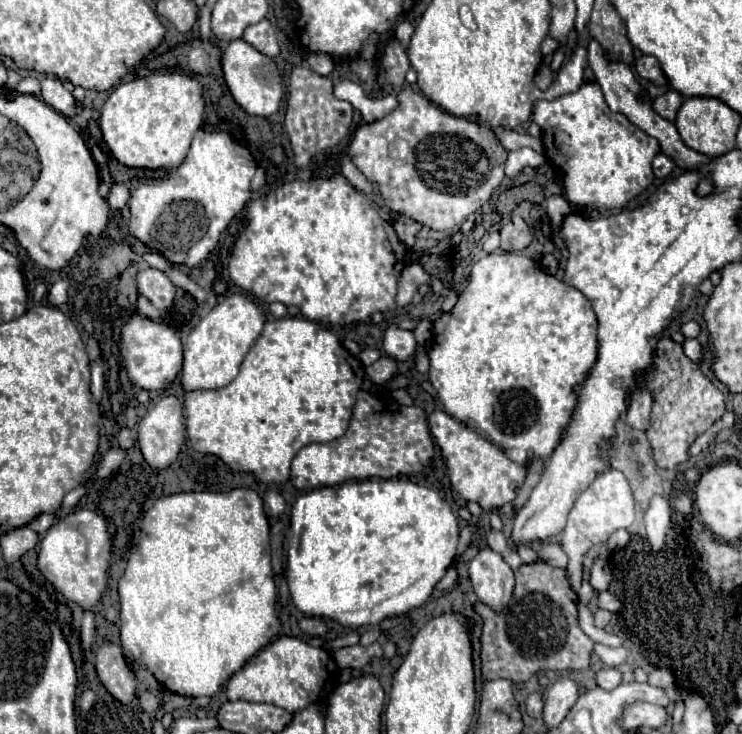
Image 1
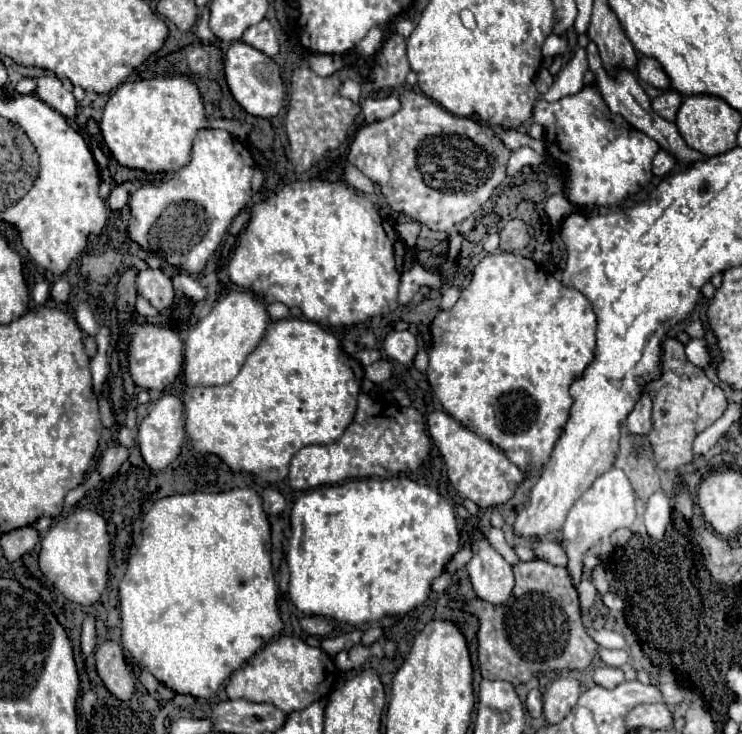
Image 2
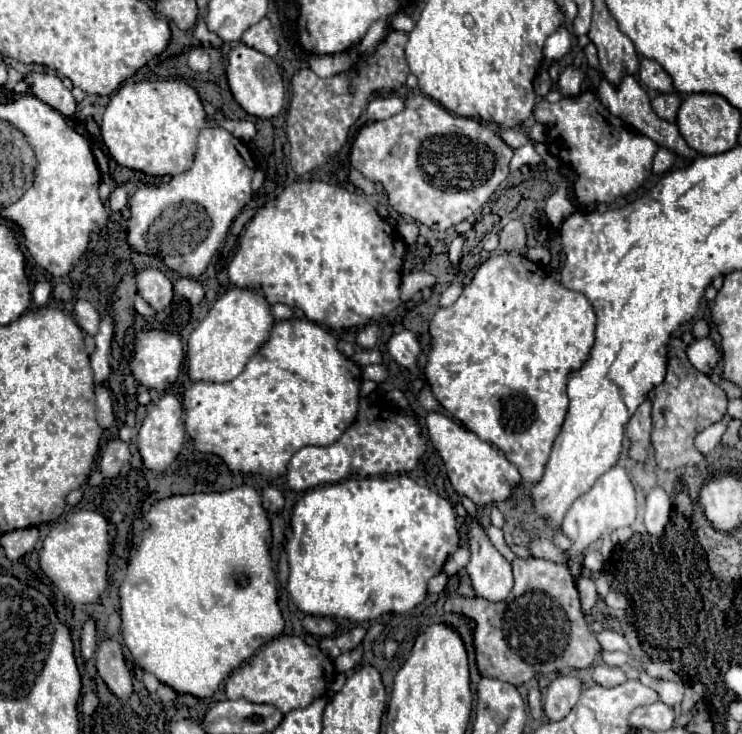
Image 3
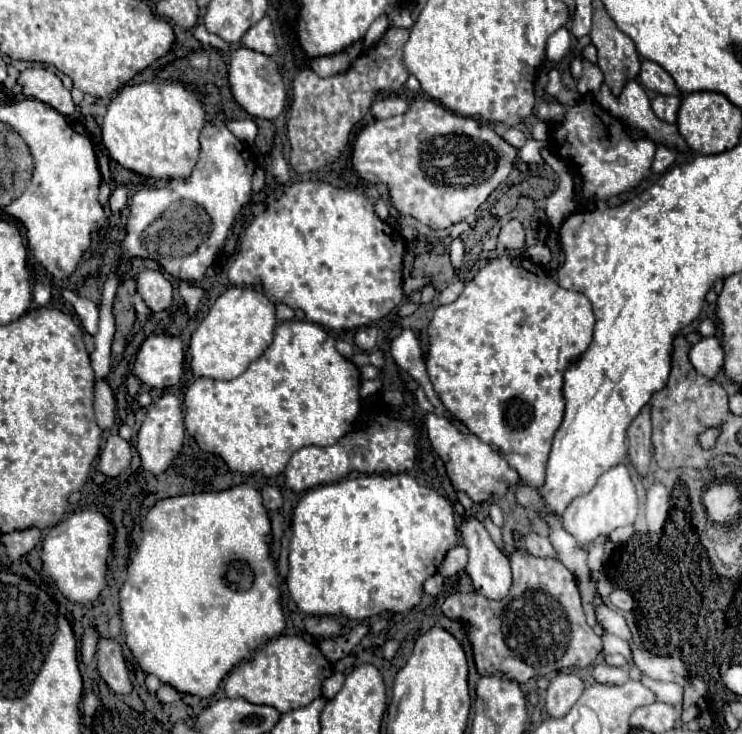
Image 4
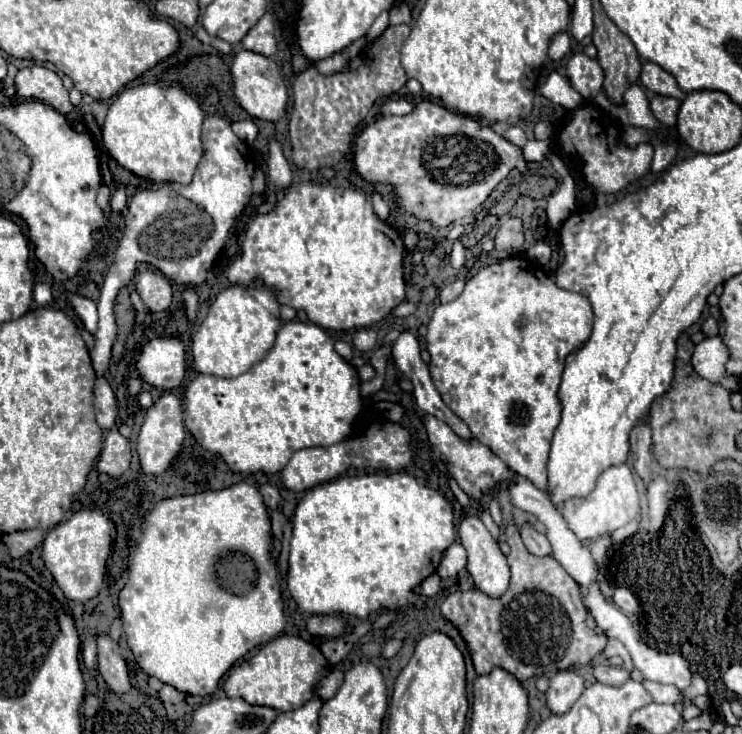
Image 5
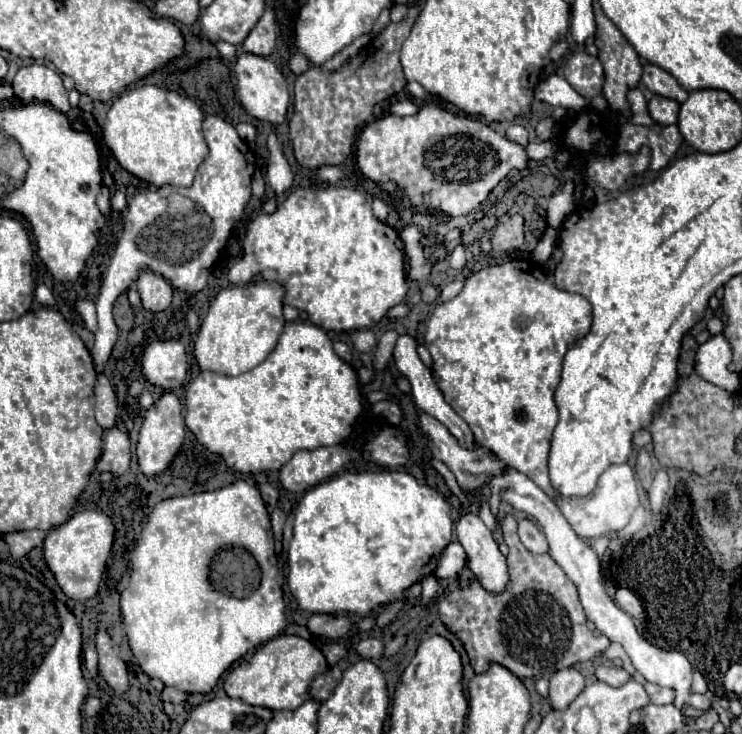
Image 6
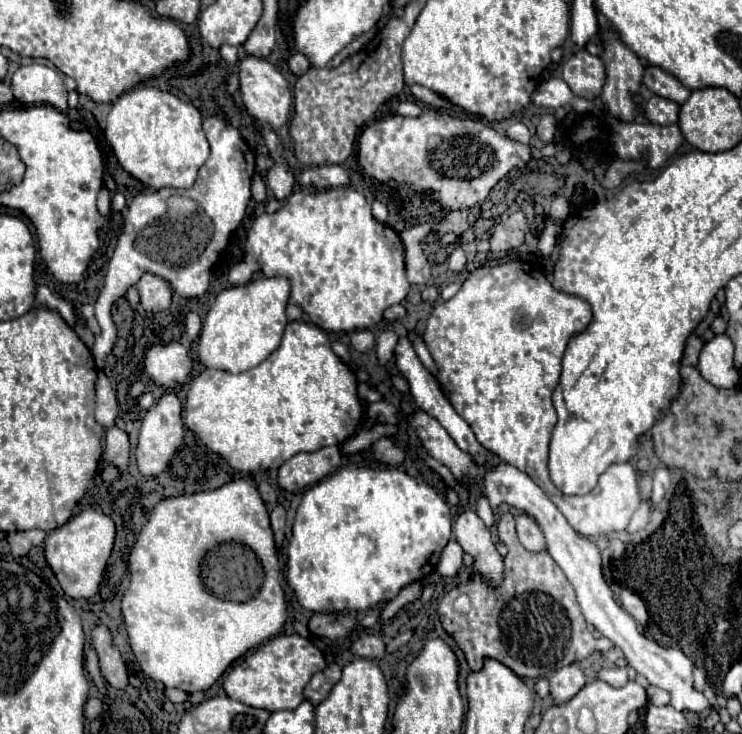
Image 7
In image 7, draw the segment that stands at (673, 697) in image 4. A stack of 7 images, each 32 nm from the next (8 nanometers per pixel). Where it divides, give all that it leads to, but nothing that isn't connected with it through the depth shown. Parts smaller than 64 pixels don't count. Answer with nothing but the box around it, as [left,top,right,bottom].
[646,686,670,706]

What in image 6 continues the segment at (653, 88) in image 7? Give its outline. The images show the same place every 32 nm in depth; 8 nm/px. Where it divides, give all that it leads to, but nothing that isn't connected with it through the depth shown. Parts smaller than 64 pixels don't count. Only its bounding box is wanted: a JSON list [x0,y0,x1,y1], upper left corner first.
[642,64,688,102]

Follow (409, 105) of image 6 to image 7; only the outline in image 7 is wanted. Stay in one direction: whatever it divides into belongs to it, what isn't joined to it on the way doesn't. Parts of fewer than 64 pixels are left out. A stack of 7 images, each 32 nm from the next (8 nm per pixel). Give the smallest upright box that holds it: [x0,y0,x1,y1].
[396,102,422,116]

